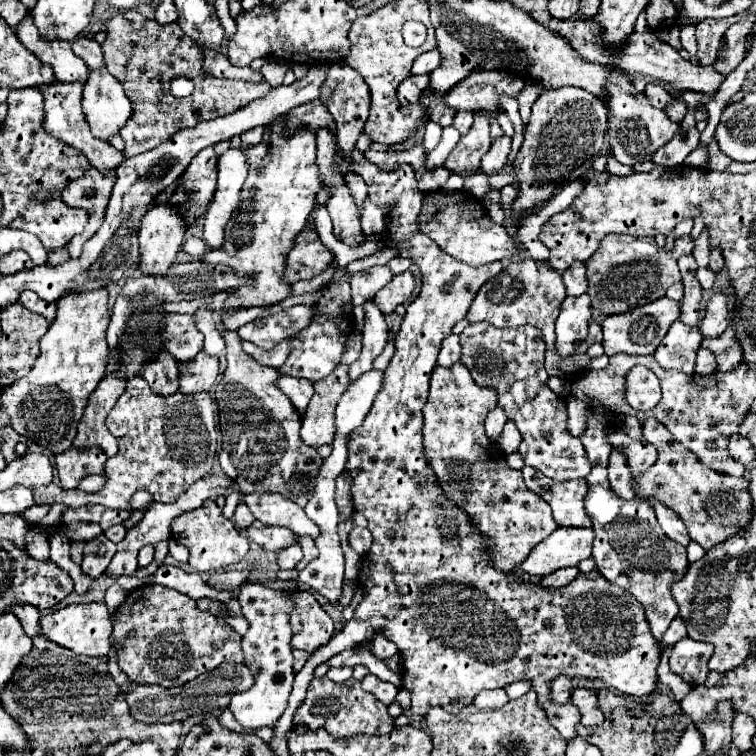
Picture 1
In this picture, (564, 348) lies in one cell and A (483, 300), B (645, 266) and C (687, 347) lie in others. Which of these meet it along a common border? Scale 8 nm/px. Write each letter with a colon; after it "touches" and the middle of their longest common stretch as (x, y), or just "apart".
A: touches (554, 322)
B: touches (590, 301)
C: apart

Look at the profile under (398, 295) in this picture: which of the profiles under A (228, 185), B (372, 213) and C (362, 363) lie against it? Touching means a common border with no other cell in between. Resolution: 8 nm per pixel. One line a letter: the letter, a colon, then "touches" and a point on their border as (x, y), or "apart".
A: apart
B: apart
C: touches (378, 307)

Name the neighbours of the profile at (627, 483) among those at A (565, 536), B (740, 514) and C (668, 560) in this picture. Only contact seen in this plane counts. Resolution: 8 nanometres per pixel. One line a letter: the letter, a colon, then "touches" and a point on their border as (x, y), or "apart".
A: apart
B: touches (634, 486)
C: touches (609, 482)

